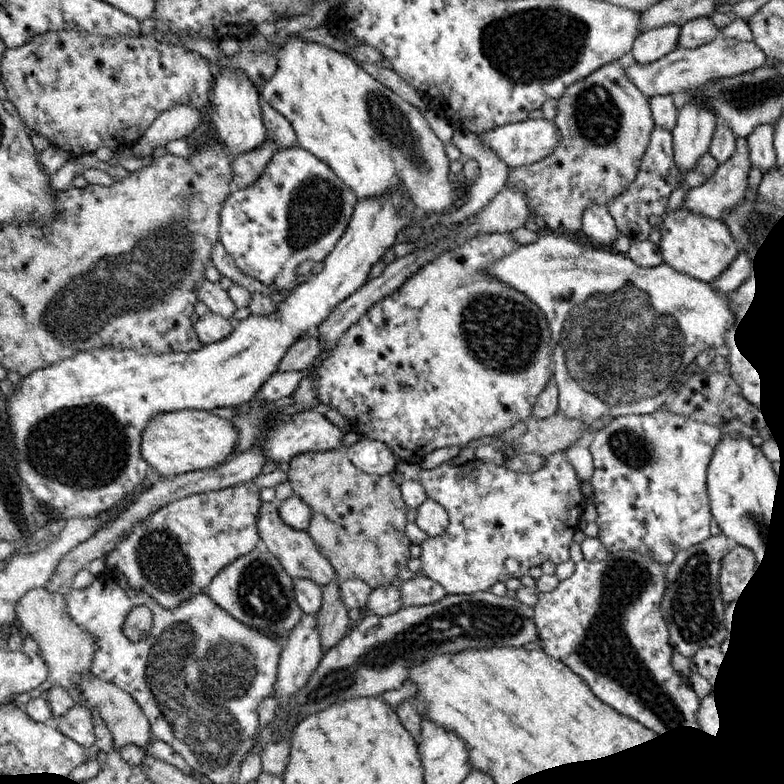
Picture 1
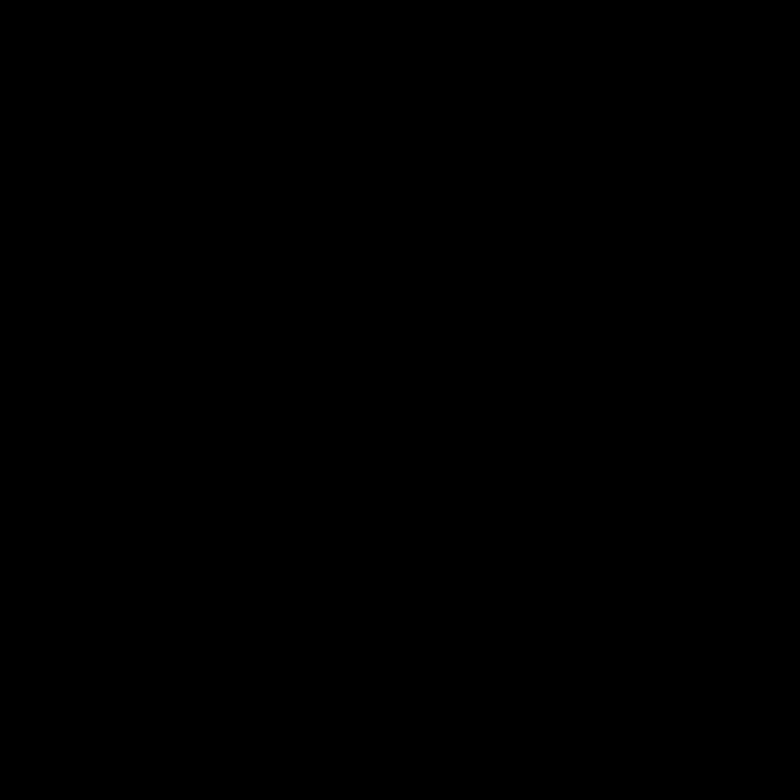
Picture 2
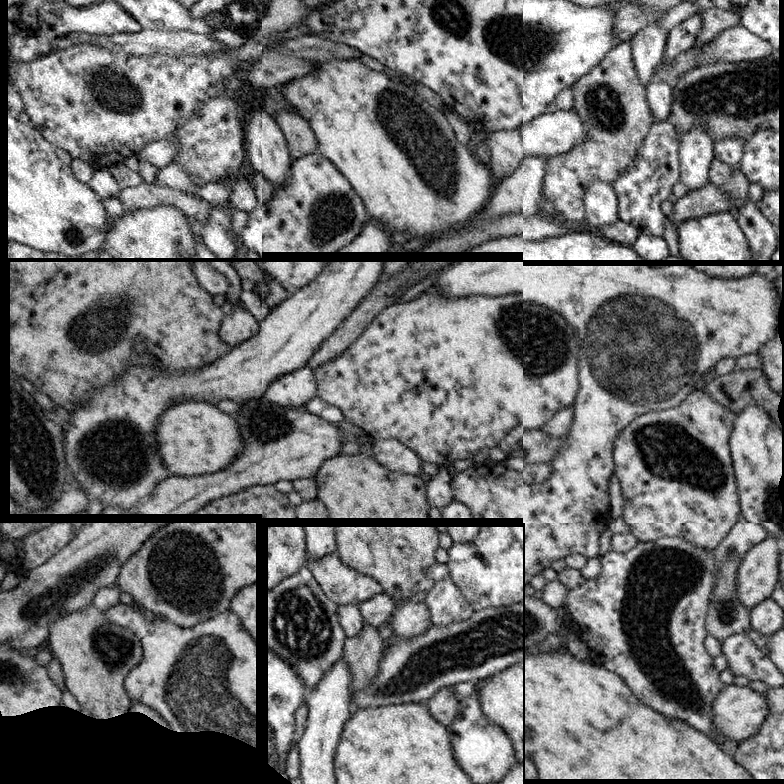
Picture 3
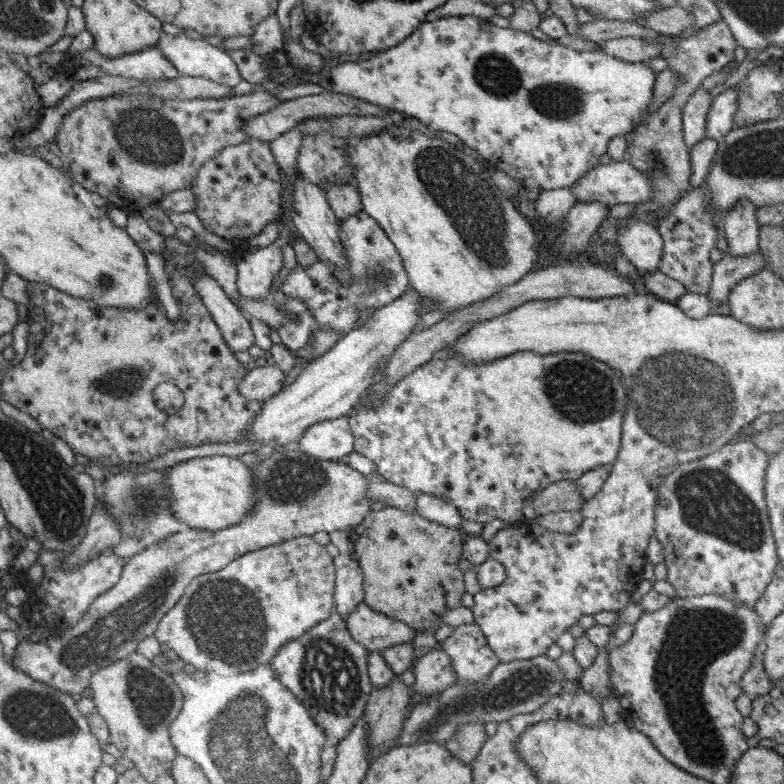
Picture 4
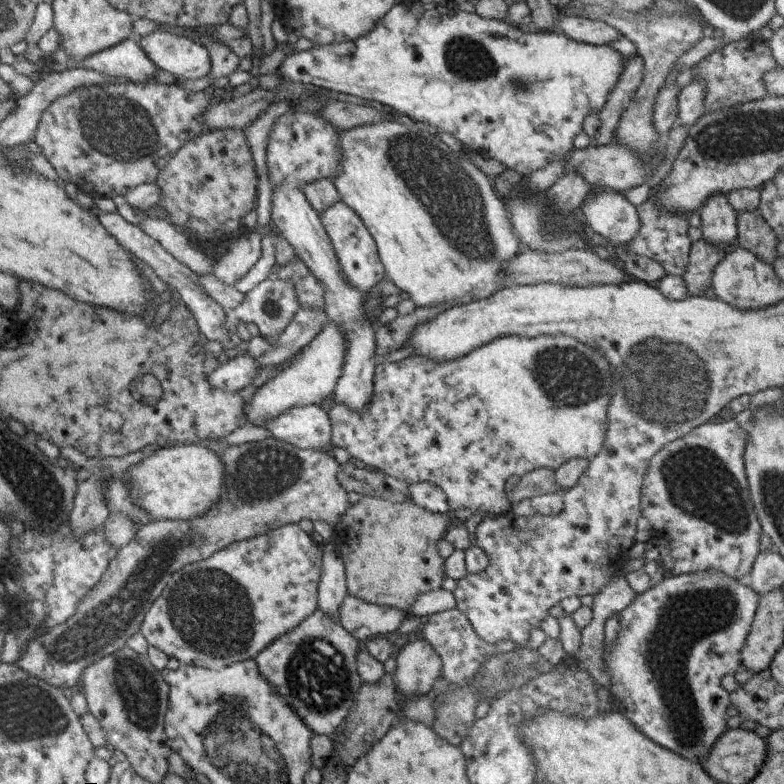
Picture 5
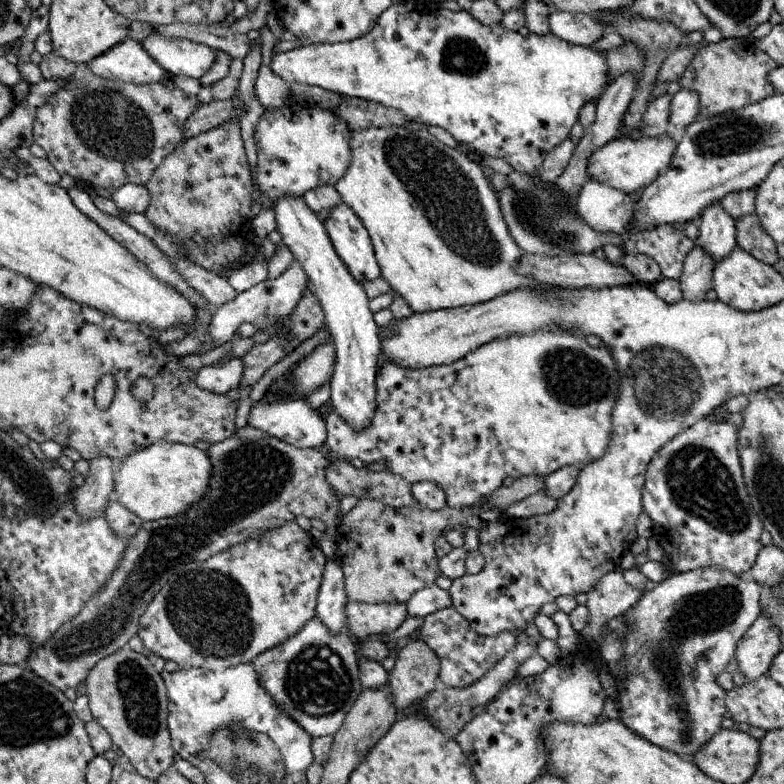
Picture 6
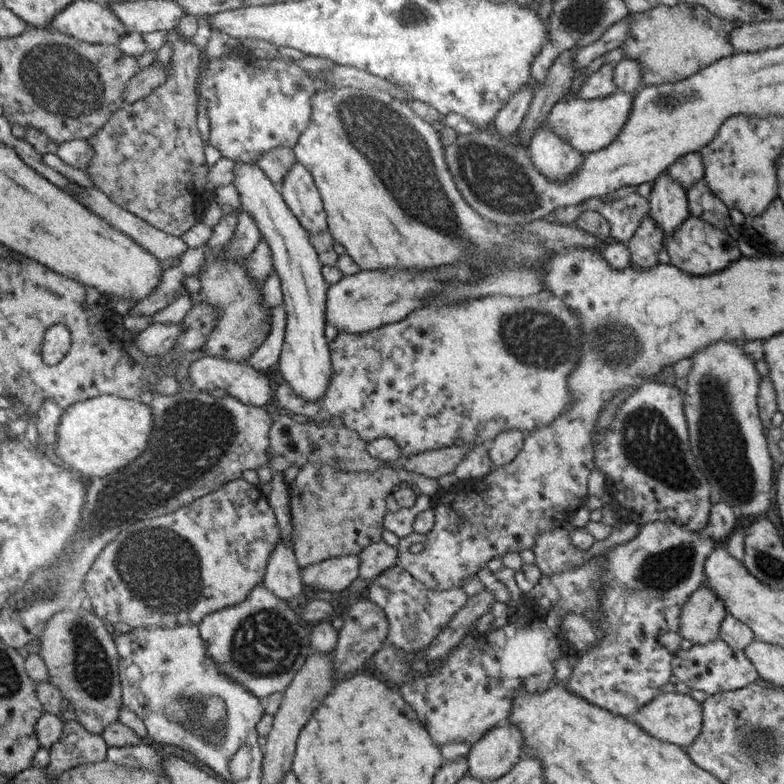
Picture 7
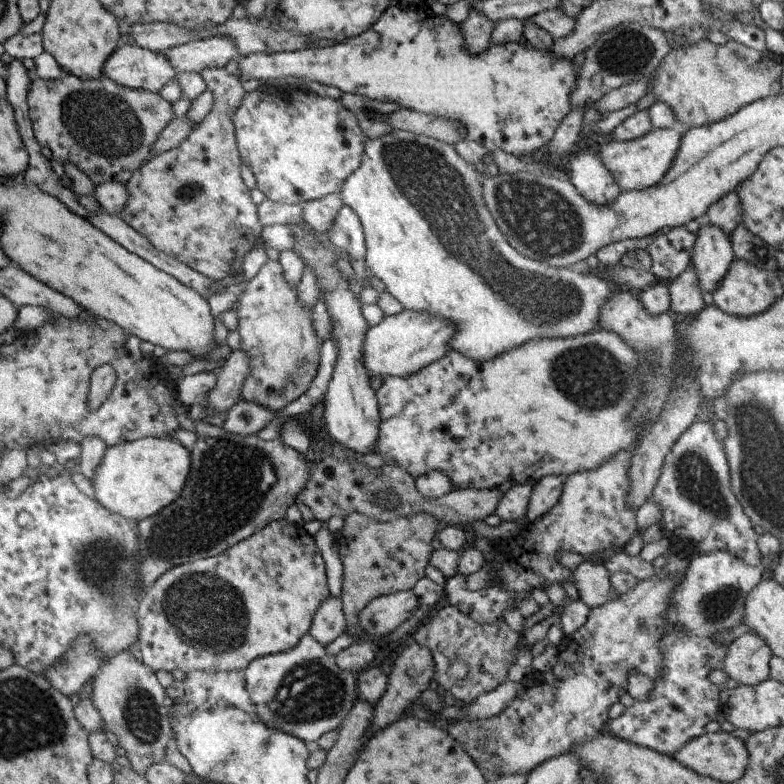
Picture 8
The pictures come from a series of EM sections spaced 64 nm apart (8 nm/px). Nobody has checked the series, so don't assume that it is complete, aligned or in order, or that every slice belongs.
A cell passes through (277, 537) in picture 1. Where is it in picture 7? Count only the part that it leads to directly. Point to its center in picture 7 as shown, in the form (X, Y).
(336, 575)

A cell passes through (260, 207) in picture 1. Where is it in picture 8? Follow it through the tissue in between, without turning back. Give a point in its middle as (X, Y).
(346, 233)

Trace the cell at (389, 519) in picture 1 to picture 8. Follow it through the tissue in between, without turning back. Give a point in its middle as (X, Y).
(380, 558)

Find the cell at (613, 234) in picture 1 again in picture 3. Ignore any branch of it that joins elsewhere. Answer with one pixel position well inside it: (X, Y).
(602, 209)

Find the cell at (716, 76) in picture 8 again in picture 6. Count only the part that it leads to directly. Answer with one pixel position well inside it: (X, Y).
(731, 74)

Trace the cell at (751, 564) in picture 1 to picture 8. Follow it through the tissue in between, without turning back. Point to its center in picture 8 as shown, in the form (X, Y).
(747, 660)

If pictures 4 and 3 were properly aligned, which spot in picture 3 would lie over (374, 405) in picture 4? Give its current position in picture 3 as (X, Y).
(336, 352)

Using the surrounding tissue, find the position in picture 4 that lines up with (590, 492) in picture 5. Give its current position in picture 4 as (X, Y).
(606, 509)

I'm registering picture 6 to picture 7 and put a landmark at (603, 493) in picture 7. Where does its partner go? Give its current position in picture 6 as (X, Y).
(652, 532)

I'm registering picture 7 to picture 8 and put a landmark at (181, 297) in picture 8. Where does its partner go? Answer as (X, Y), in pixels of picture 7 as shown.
(135, 254)

